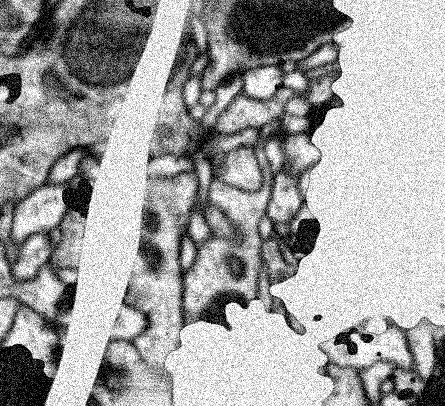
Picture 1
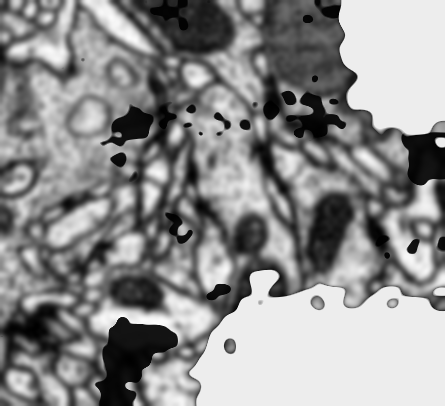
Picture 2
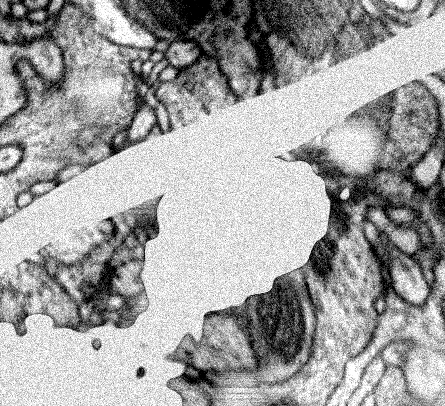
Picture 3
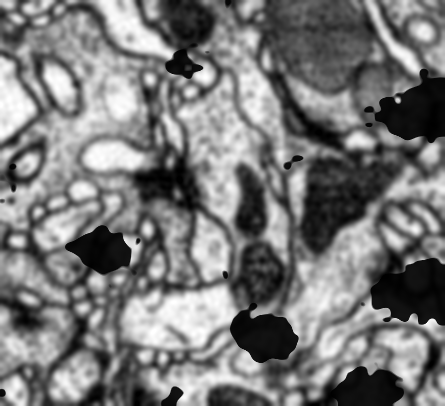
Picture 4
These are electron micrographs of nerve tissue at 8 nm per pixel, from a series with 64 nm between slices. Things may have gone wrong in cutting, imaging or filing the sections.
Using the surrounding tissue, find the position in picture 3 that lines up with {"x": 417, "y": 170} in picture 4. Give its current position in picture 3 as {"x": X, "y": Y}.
{"x": 413, "y": 175}

